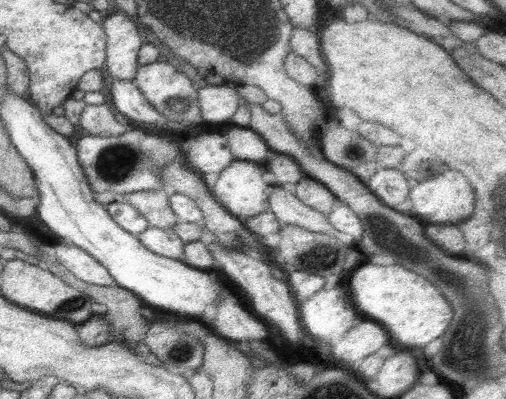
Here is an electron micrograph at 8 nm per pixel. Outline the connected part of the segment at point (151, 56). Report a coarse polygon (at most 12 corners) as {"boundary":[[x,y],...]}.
{"boundary":[[146,43],[132,83],[168,121],[202,125],[198,89]]}

